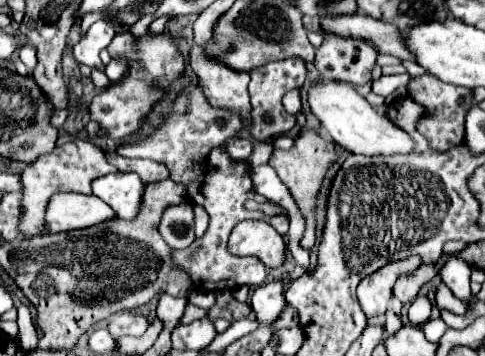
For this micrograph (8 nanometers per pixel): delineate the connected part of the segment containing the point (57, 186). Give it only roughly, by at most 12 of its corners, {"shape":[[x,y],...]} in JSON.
{"shape":[[74,139],[22,173],[24,237],[42,233],[48,197],[90,193],[116,167],[88,139]]}

